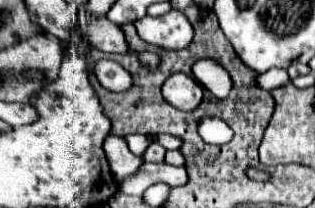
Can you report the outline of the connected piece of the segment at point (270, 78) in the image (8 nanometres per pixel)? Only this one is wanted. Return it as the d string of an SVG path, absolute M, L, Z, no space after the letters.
M271 68L271 70L255 76L255 82L257 82L265 92L271 92L271 90L279 88L281 84L287 84L287 80L289 80L289 74L287 74L285 70L281 70L281 68Z

